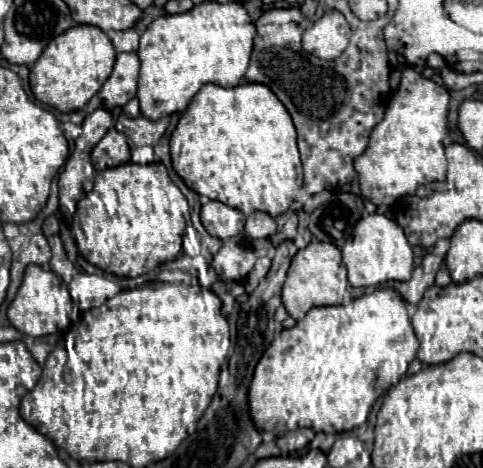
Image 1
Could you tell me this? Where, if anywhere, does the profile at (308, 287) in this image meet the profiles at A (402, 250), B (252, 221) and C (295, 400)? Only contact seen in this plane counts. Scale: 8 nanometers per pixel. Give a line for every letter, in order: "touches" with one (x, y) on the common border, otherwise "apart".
A: touches (345, 267)
B: apart
C: touches (319, 306)

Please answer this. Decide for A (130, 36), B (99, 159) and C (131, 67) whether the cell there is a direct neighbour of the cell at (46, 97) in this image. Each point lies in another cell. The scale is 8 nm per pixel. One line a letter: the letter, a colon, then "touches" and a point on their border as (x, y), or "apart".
A: touches (111, 43)
B: apart
C: touches (108, 75)

